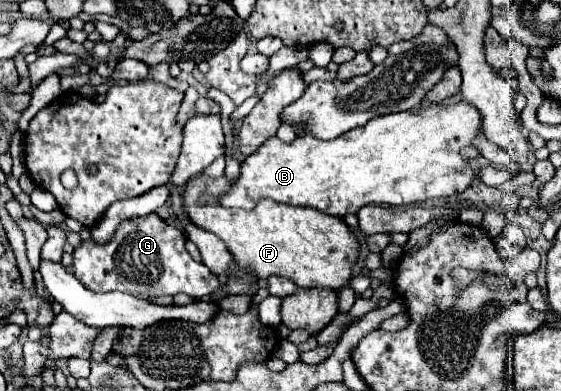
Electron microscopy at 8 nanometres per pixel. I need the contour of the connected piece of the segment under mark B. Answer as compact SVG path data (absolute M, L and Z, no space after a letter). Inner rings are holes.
M462 101L452 107L416 107L402 113L390 113L354 131L346 131L332 141L314 139L312 135L296 137L290 145L282 143L278 137L272 137L256 153L248 155L240 163L240 175L232 187L220 197L222 207L242 207L252 209L260 199L270 197L274 201L286 201L290 205L312 207L334 217L346 217L358 213L364 205L412 205L424 203L428 199L442 199L464 191L476 179L476 173L470 169L468 161L460 155L460 149L472 145L474 135L482 127L482 115L470 103Z

